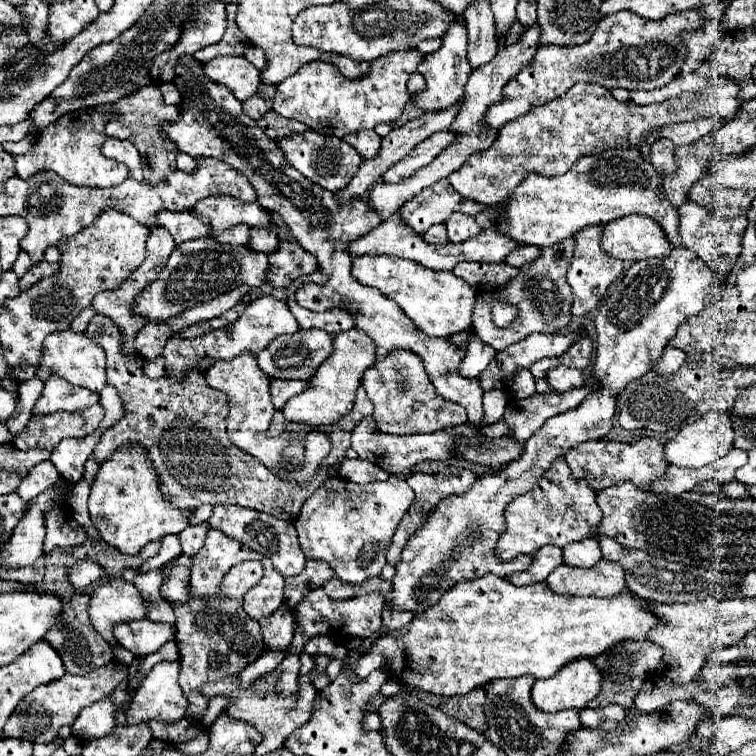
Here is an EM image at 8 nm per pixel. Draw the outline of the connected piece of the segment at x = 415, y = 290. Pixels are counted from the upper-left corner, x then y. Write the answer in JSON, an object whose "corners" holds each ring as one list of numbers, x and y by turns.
{"corners":[[356,257,352,259,352,277,362,285,376,287,382,295,396,301,398,307,414,321,414,325,430,337,450,337,452,333,466,331,470,327,472,309,476,303,476,291,452,271,432,271,416,261,400,257]]}

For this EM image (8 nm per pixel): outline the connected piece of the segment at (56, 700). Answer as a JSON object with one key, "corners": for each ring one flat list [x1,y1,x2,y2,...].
{"corners":[[113,661,98,669,93,669,84,677,66,673,62,679,56,679,48,685,40,685,20,701,18,709,10,715,8,723,4,725,4,735,22,737,32,743,48,743,58,735,58,729,62,725,72,725,72,721,78,717,78,713,84,707,108,697,122,681,126,681,126,677,128,677,128,665]]}

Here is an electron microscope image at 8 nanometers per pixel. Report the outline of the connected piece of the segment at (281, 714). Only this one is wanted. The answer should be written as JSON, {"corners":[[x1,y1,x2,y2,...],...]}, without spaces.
{"corners":[[316,657,316,663,318,663,316,671,312,671,312,675,306,675,306,677,302,677,302,679,298,681,300,693,296,693,296,695,292,695,292,697,284,697,284,695,258,697,258,695,252,693,252,687,238,689,238,687,236,687,236,677,228,677,228,679,224,679,224,681,204,685,200,691,206,693,208,697,212,697,212,695,216,695,216,693,232,695,234,701,230,701,230,703,226,705,228,715,234,717,234,719,244,719,244,721,256,725,256,729,260,729,260,733,264,735,264,739,262,739,262,743,256,747,256,755,266,755,266,753,278,749,278,747,288,739,288,735,290,735,294,729,298,729,300,725,304,725,306,719,310,717,310,713,312,713,312,703,314,703,314,697,316,697,316,689,310,685,310,681,312,681,316,675,324,673,324,669,326,669,326,665,328,665,328,657]]}

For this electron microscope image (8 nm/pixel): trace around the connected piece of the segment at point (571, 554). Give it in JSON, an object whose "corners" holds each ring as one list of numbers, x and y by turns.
{"corners":[[596,539,576,541,576,543,564,547,564,563,566,565,591,568,600,559,602,559,602,551]]}

